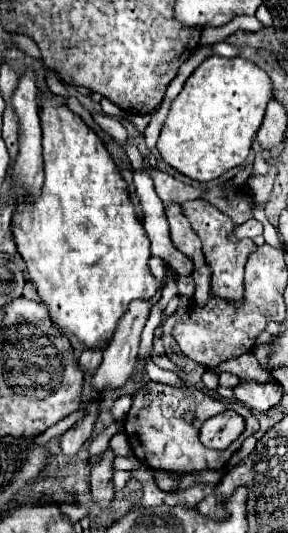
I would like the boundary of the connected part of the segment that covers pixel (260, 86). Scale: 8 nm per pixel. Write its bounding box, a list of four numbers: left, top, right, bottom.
[157,56,271,180]

